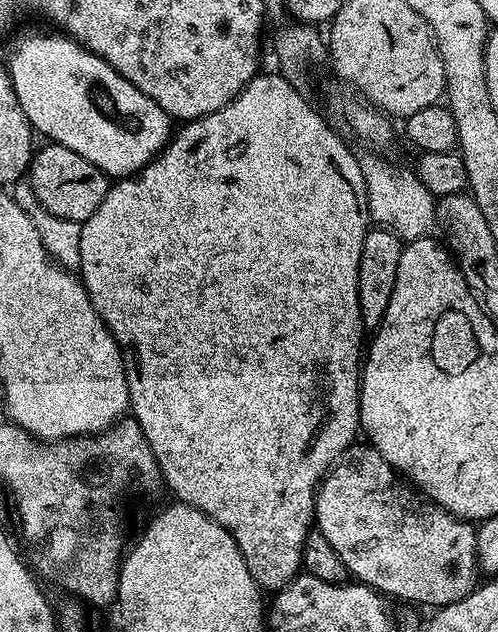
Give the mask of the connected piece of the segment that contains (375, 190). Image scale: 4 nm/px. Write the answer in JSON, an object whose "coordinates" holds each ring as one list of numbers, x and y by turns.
{"coordinates":[[369,155,373,156,361,160,361,169,367,186,370,219,378,225,391,228,407,242,430,237,437,228,436,197,423,186,421,180,416,178,407,180,389,163,375,157,378,155]]}

